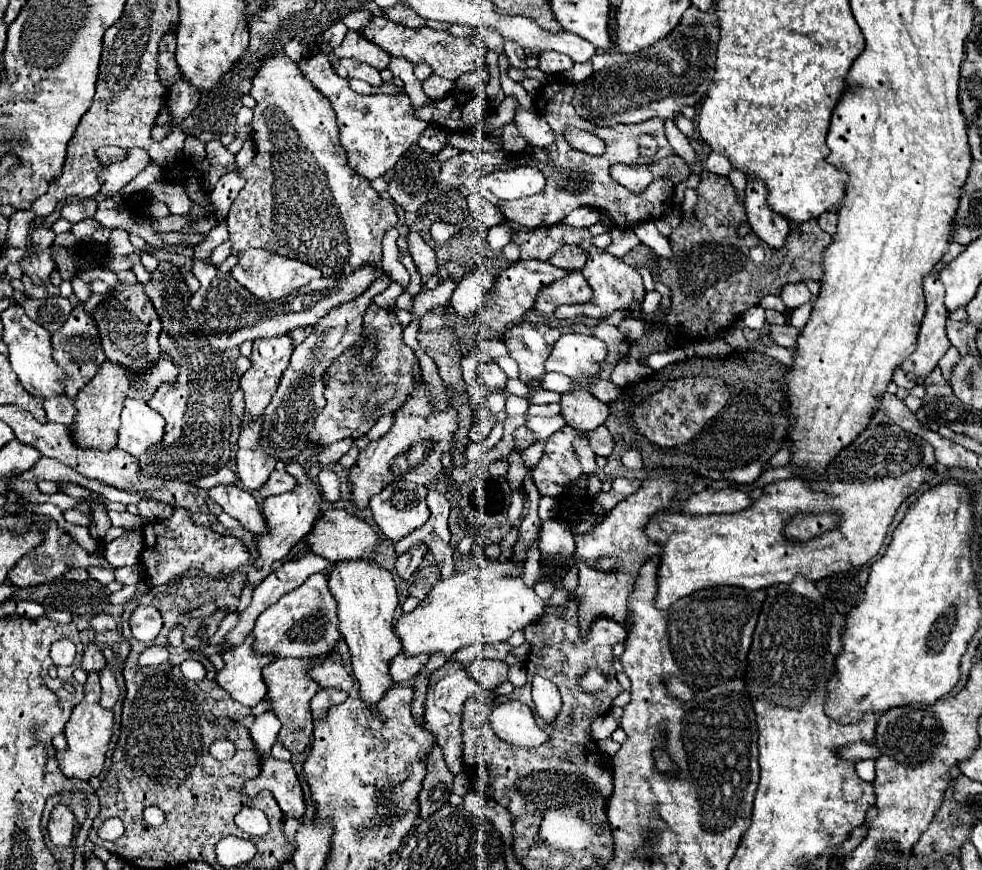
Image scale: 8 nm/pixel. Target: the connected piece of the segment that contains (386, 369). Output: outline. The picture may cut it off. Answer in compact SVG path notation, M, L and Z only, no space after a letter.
M372 304L364 314L364 336L368 332L376 334L376 338L378 338L378 354L376 354L370 370L360 364L356 348L346 350L338 358L338 362L334 362L328 370L328 404L326 404L326 410L322 410L320 416L316 418L312 434L308 434L309 442L316 446L330 446L348 436L354 436L354 438L364 436L370 430L370 422L364 418L364 406L368 402L370 392L382 388L388 382L392 386L396 386L396 394L390 400L390 412L394 412L398 406L404 404L404 400L412 392L414 384L420 380L418 358L414 356L414 350L404 344L402 326L392 310L388 312L388 310L382 310L376 304Z

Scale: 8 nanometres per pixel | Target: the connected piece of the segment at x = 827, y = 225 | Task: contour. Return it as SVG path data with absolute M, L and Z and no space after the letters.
M828 210L820 216L820 224L822 224L822 230L828 232L830 236L836 236L836 222L838 222L838 212L834 210Z

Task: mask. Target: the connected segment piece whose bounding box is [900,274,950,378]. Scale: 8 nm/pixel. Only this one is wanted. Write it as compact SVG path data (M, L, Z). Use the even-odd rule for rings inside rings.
M930 274L924 280L926 314L920 324L916 350L902 362L904 372L912 372L916 378L926 378L946 354L950 340L946 338L946 318L948 310L944 306L944 286L938 274Z

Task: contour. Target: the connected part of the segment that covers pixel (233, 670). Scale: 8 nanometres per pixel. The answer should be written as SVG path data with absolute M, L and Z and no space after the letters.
M250 632L242 644L226 650L222 654L226 666L216 674L216 682L230 692L232 698L250 708L266 696L268 686L262 678L262 668L276 658L274 654L258 654L252 638L254 634Z

